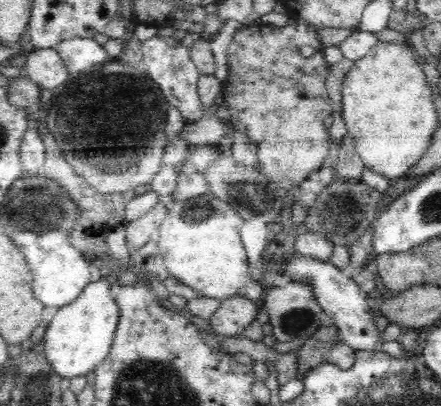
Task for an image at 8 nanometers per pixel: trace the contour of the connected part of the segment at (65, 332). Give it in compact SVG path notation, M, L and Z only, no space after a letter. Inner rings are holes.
M105 273L100 279L90 281L70 304L61 306L49 322L43 336L43 354L60 377L72 379L86 375L108 356L120 318L118 303L110 297L111 285Z

